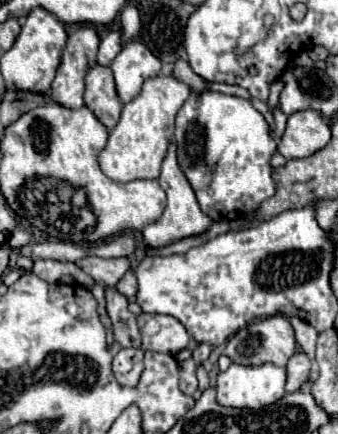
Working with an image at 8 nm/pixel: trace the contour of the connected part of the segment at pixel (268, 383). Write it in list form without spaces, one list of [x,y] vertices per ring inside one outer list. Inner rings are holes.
[[[231,363],[225,373],[217,377],[217,403],[225,407],[239,407],[239,409],[261,409],[277,399],[285,397],[285,369],[273,367],[269,363],[261,367],[243,367]]]

